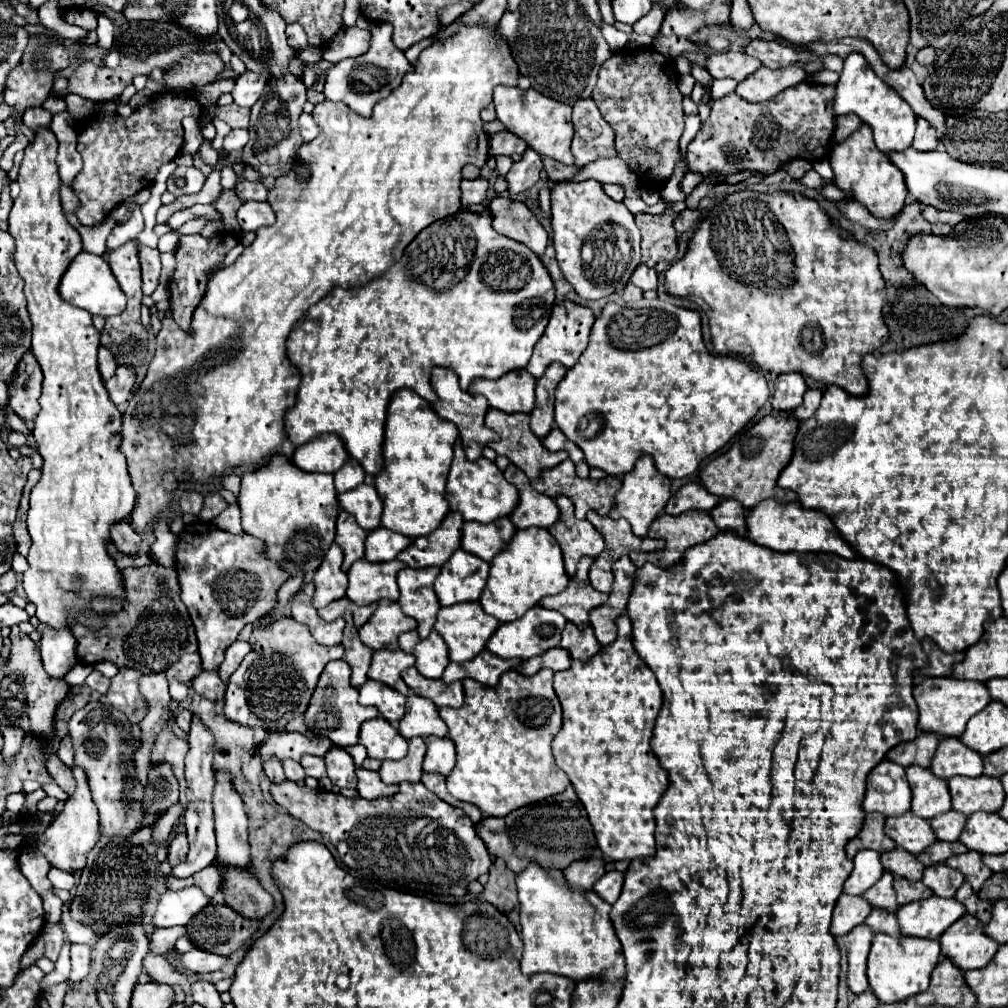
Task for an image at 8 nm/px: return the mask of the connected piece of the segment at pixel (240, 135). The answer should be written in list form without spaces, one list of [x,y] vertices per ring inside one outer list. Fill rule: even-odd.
[[[235,128],[235,130],[231,130],[229,136],[225,138],[223,148],[225,148],[227,152],[231,152],[231,150],[241,150],[247,142],[249,142],[249,130],[247,130],[247,128]]]

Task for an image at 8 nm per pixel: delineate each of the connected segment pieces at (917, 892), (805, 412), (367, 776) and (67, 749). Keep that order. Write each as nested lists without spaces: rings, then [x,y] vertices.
[[[895,878],[893,880],[893,888],[897,892],[897,904],[899,906],[933,896],[933,892],[923,882],[909,882],[905,878]]]
[[[819,388],[807,390],[805,396],[803,396],[803,404],[801,404],[801,408],[795,410],[795,418],[799,418],[799,420],[809,420],[809,418],[817,412],[817,408],[819,408],[821,394],[823,394],[823,392],[821,392]]]
[[[357,768],[355,774],[357,774],[357,792],[365,800],[373,800],[373,798],[381,798],[381,796],[393,796],[399,790],[397,786],[383,784],[377,772]]]
[[[65,736],[65,738],[61,740],[61,746],[59,746],[57,756],[59,756],[59,760],[61,760],[65,766],[69,766],[69,768],[73,766],[75,750],[73,750],[73,744],[71,744],[71,738],[69,738],[69,736]]]

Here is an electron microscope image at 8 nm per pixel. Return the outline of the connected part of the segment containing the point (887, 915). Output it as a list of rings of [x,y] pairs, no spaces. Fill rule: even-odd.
[[[871,910],[871,914],[865,920],[865,926],[871,928],[875,934],[889,934],[889,936],[901,936],[897,928],[897,918],[891,912],[885,910]]]

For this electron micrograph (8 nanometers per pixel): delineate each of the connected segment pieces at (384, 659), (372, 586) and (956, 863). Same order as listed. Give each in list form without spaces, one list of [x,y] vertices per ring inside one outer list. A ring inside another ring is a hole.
[[[377,650],[373,654],[373,660],[371,660],[369,678],[379,680],[379,682],[383,682],[383,684],[387,684],[387,686],[391,686],[397,692],[403,692],[407,696],[409,688],[403,682],[401,672],[413,664],[415,664],[413,656],[409,656],[403,650]]]
[[[365,558],[357,560],[347,572],[349,588],[347,598],[351,598],[359,606],[369,606],[381,598],[397,600],[397,572],[403,568],[401,560],[389,560],[385,564],[373,564]]]
[[[965,852],[965,854],[959,854],[959,856],[951,856],[945,864],[959,870],[963,874],[965,882],[971,884],[973,892],[979,892],[981,884],[991,876],[991,872],[985,868],[979,852]]]

